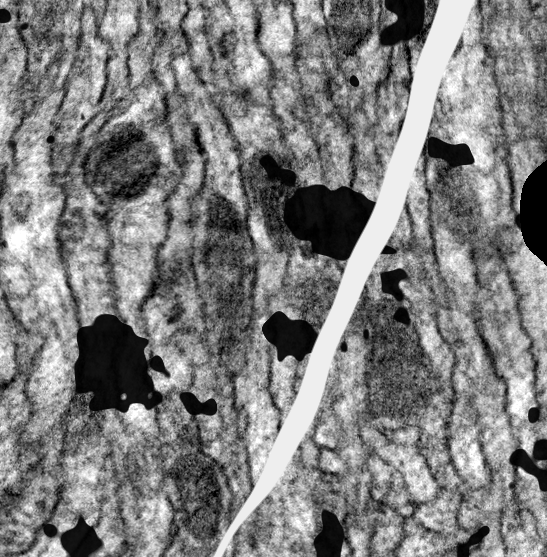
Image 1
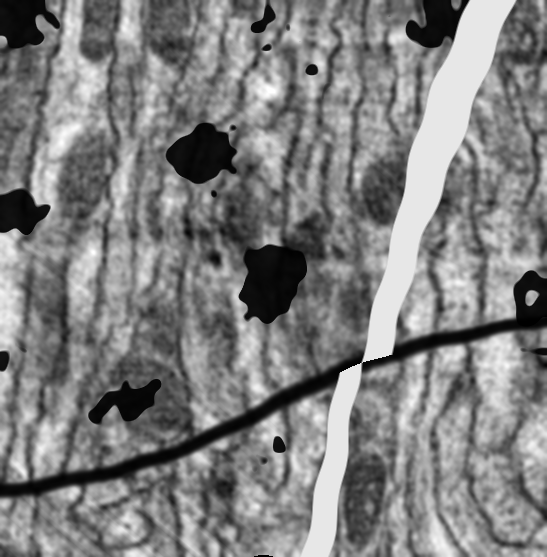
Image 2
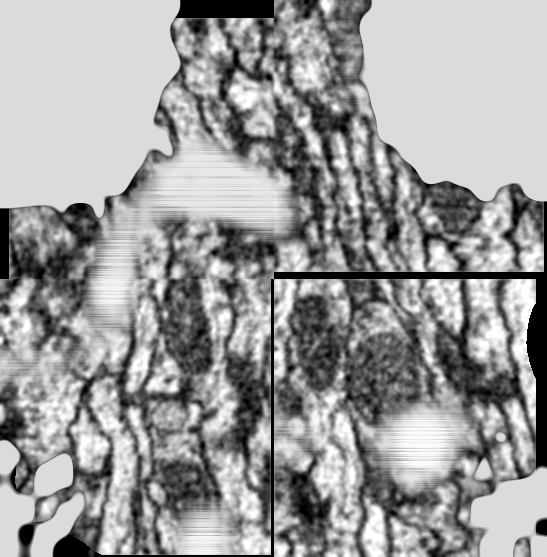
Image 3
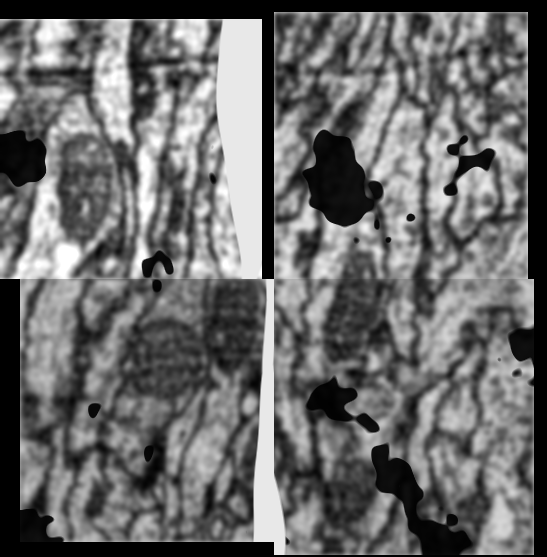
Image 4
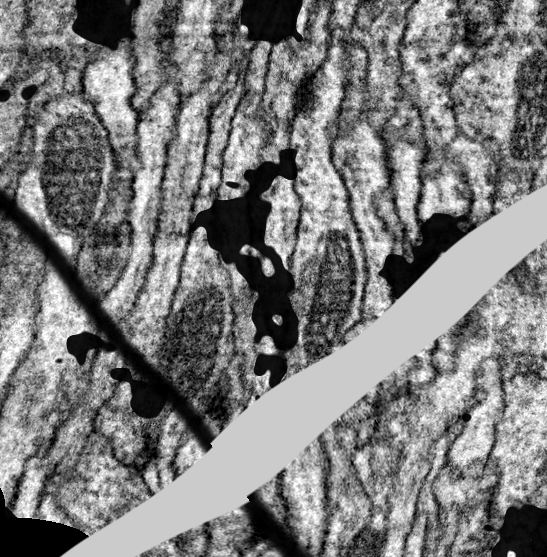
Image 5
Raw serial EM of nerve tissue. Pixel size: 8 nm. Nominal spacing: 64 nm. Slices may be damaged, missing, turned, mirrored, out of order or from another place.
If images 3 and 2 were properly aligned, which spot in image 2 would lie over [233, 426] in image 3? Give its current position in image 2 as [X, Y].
[299, 416]

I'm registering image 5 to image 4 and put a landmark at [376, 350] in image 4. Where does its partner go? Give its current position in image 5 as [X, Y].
[389, 390]

